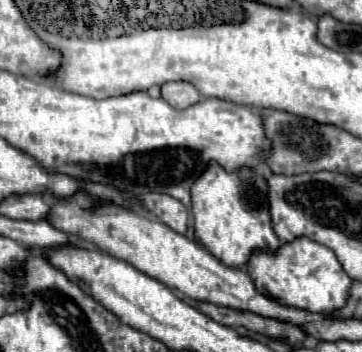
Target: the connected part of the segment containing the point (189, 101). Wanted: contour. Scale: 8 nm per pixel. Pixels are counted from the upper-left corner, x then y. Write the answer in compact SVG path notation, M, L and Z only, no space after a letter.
M169 82L161 86L161 96L173 106L173 108L189 108L201 100L201 94L197 88L189 82Z

